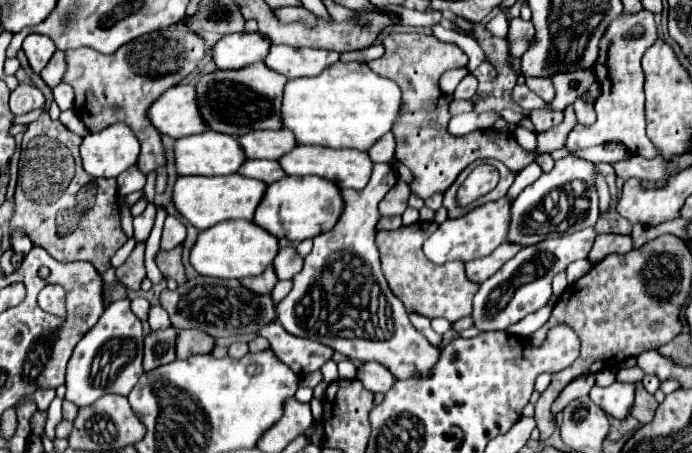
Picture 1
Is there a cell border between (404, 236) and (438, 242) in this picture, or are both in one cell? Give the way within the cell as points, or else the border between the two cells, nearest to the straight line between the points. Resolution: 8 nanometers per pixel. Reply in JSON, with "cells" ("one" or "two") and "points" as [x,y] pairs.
{"cells":"two","points":[[438,225],[437,230],[423,243],[422,248],[425,257],[437,265],[444,265],[456,260],[464,262]]}

